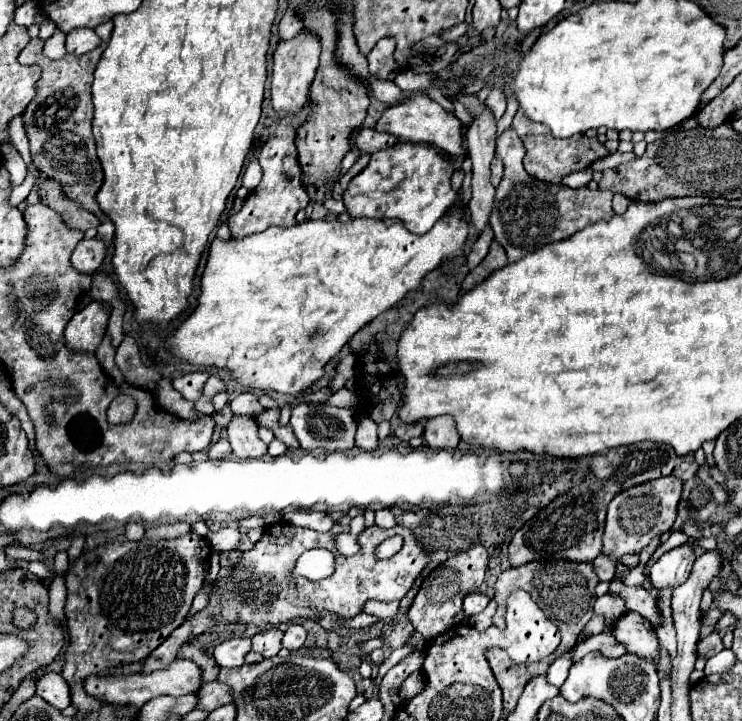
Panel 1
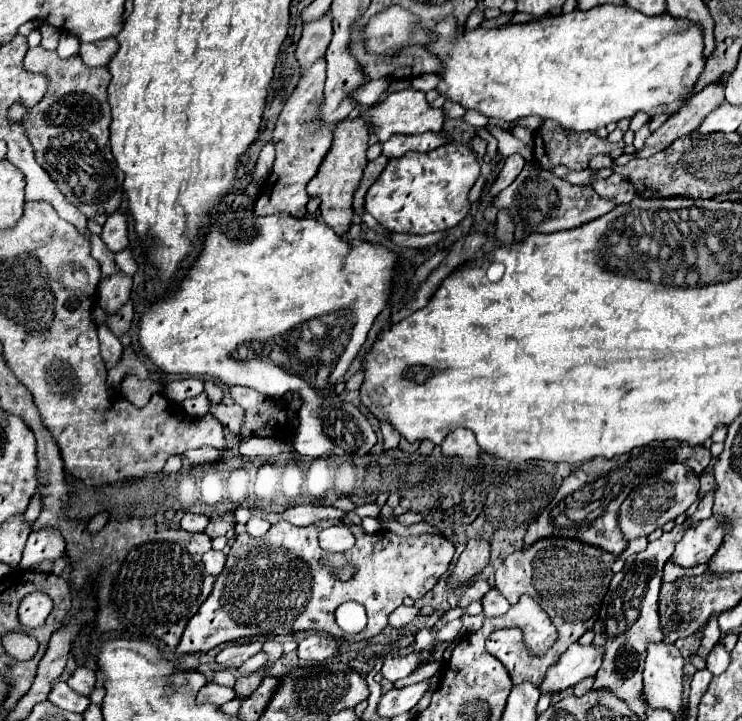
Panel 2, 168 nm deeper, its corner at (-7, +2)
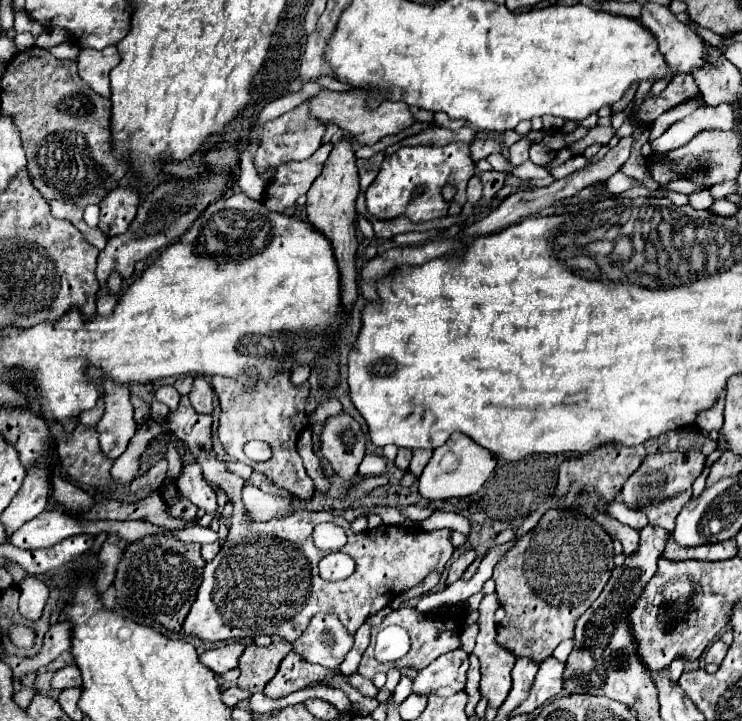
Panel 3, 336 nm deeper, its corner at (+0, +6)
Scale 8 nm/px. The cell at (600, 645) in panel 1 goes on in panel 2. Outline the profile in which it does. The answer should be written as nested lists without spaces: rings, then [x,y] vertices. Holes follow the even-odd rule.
[[[579,642],[571,644],[559,662],[547,670],[547,676],[541,684],[541,692],[561,692],[575,686],[587,676],[593,676],[603,662],[603,648],[583,646]]]

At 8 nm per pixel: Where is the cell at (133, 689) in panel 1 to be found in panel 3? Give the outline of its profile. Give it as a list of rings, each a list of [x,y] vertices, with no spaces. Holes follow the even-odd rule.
[[[74,664],[64,666],[64,668],[54,672],[54,676],[50,680],[52,690],[66,690],[66,688],[72,688],[72,686],[80,688],[80,670]]]

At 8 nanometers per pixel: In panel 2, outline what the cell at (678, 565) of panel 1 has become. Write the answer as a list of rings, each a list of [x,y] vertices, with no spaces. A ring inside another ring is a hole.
[[[711,516],[709,520],[701,520],[695,526],[687,528],[683,540],[675,546],[671,562],[681,568],[691,568],[697,564],[705,564],[715,548],[719,548],[723,540],[723,524]]]

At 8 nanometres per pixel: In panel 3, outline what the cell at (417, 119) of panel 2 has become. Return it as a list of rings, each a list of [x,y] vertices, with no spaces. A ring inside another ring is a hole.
[[[322,88],[316,96],[310,98],[310,116],[314,116],[322,124],[336,124],[338,128],[348,132],[352,138],[356,138],[360,144],[376,144],[380,138],[388,134],[398,134],[404,128],[412,126],[414,122],[406,104],[384,100],[384,104],[376,108],[376,112],[368,112],[368,108],[364,108],[364,96],[360,96],[360,92],[358,94],[356,92],[330,92],[326,88]]]

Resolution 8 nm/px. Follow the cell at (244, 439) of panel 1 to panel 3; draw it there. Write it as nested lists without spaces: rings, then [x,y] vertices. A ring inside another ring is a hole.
[[[202,376],[194,378],[194,384],[192,384],[192,390],[190,390],[188,398],[190,398],[192,406],[196,408],[196,412],[200,412],[200,414],[210,414],[212,412],[214,392],[212,392],[210,384]]]

